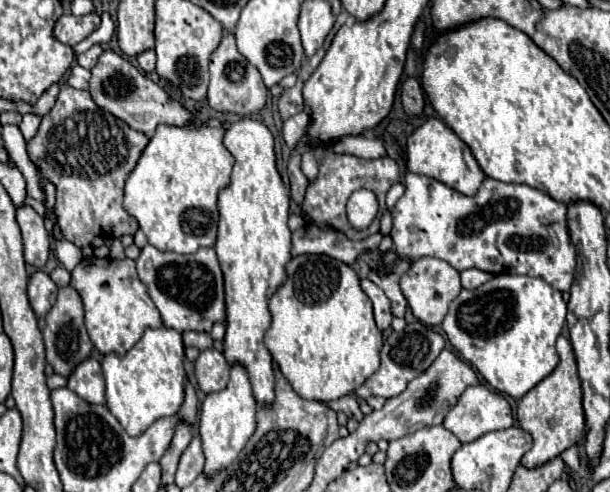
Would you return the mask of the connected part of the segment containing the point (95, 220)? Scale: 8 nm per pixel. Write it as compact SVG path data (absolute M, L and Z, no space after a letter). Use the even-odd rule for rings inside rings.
M68 83L60 87L54 107L42 117L40 129L26 143L26 149L28 149L30 161L40 169L42 177L46 177L56 187L54 215L58 219L64 239L72 241L78 247L86 247L96 235L120 239L124 235L134 235L138 231L138 221L132 215L128 215L128 211L122 207L122 197L124 197L124 181L134 169L146 145L148 145L148 137L142 131L128 127L126 123L120 135L120 129L116 129L116 119L110 115L106 117L106 113L92 101L90 91L74 89Z

